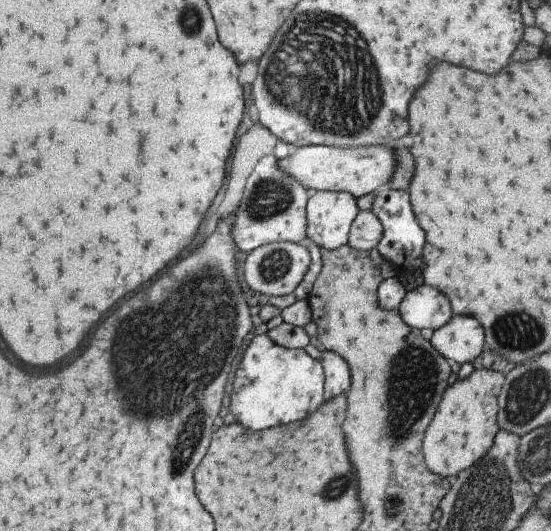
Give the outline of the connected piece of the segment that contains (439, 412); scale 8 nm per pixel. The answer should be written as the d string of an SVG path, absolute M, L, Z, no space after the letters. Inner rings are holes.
M472 369L468 376L447 385L421 440L424 464L430 474L443 476L449 482L487 453L498 430L497 396L504 377L491 369Z

